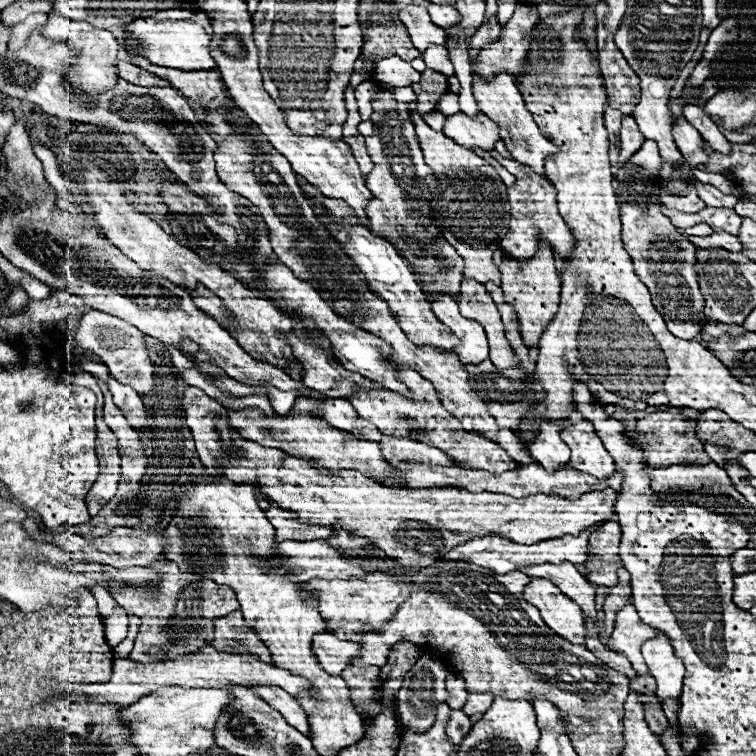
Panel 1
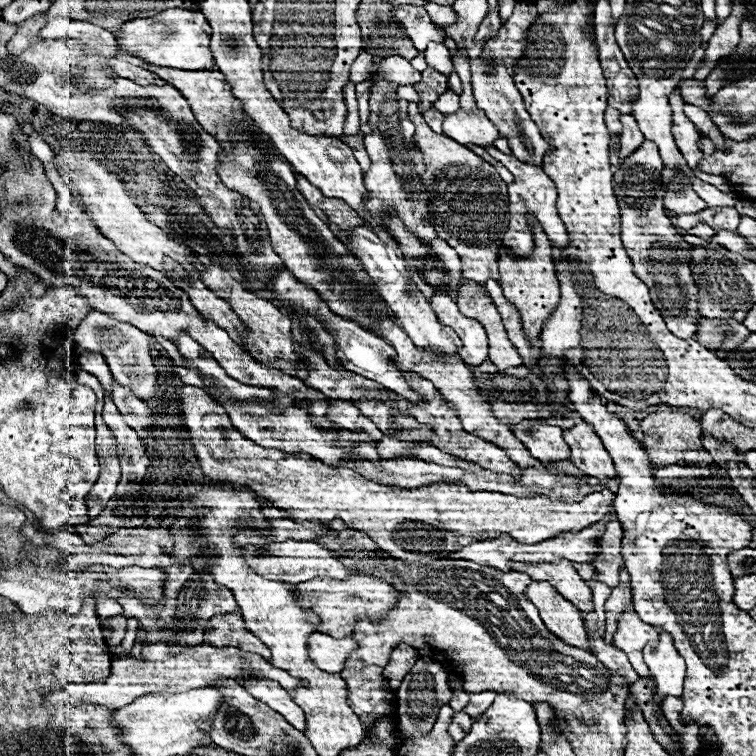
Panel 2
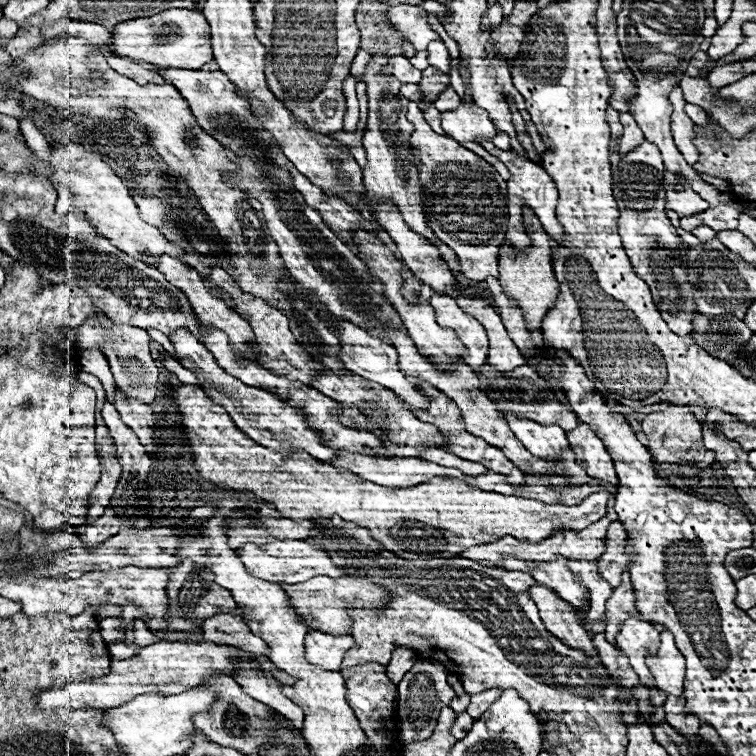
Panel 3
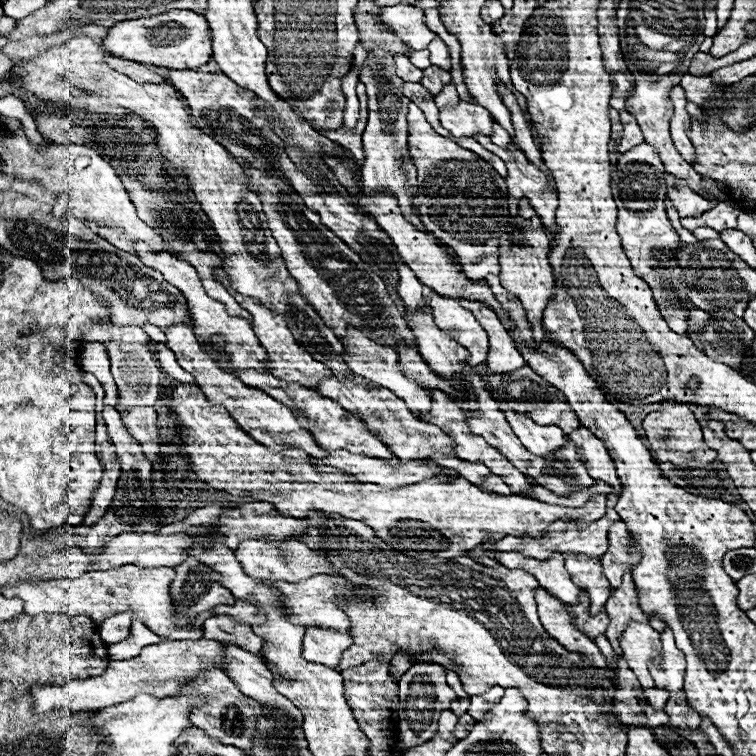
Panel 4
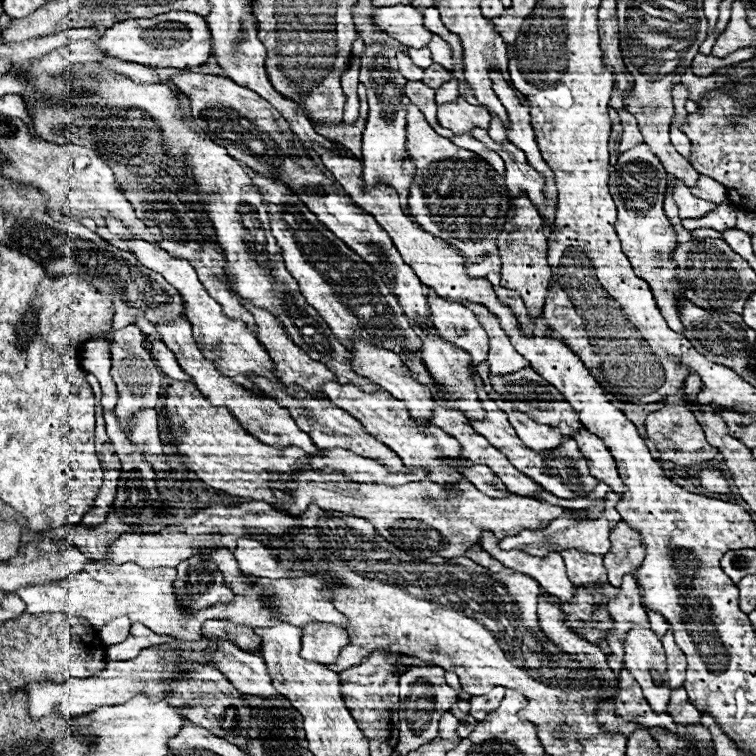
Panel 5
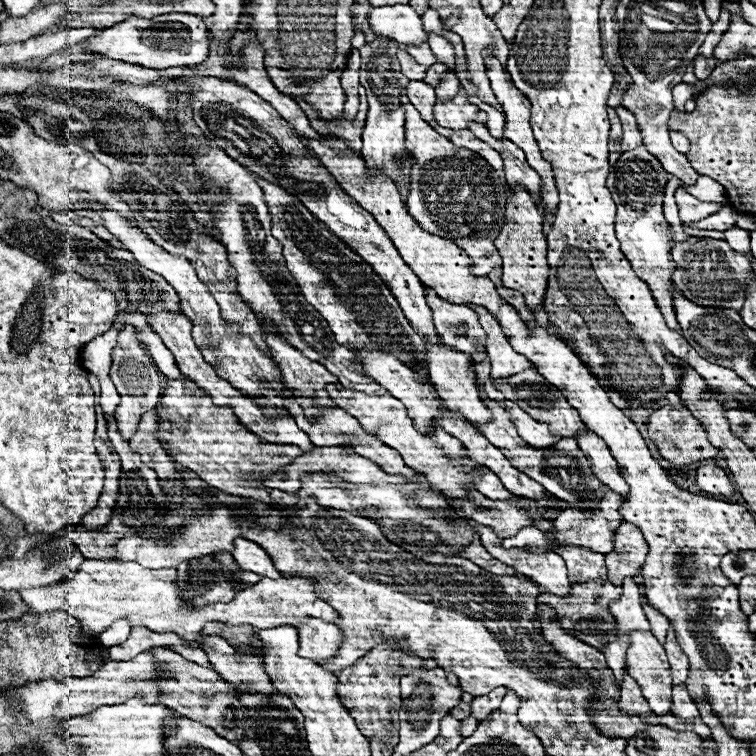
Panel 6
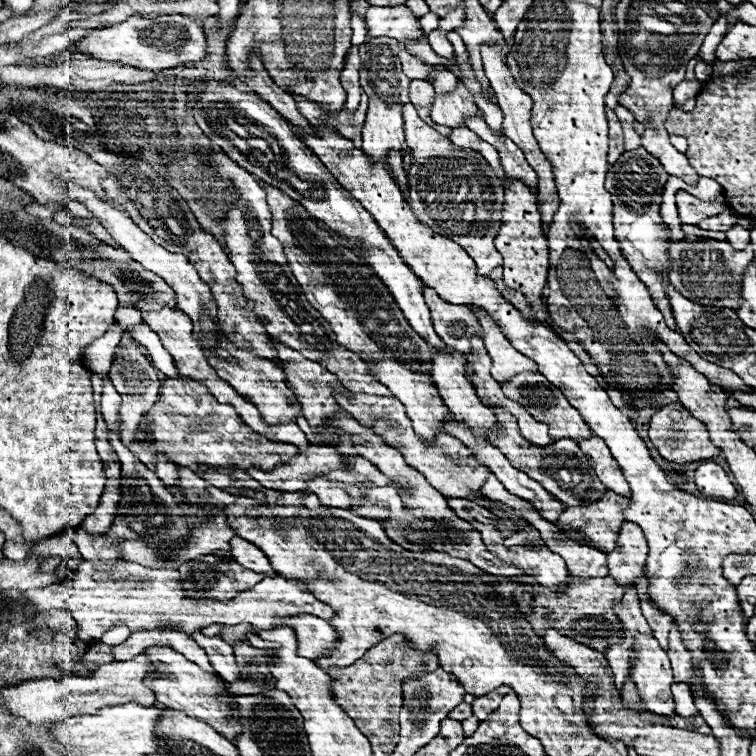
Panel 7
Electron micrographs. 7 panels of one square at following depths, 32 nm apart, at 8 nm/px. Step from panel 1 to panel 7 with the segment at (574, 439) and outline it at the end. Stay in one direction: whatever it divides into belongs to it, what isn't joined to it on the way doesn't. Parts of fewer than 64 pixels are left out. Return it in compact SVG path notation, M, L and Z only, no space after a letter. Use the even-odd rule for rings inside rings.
M590 436L590 438L582 438L578 444L580 444L582 452L590 458L590 466L594 468L594 472L602 480L602 484L608 490L618 492L620 496L628 496L630 488L628 488L616 460L610 456L610 450L604 444L604 440L598 436Z

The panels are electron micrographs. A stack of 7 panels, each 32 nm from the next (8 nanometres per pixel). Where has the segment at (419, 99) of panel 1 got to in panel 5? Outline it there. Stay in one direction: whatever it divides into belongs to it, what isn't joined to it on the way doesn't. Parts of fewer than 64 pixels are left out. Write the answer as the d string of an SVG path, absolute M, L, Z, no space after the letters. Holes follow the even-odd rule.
M440 66L440 70L424 70L424 84L428 86L428 88L432 88L432 90L438 90L444 82L448 82L450 80L450 72L448 70L444 70L442 66Z

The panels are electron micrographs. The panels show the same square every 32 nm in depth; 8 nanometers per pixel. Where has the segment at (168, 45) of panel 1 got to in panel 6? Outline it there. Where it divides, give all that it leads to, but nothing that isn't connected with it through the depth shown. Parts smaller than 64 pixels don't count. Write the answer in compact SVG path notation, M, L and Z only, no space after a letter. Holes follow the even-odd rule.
M170 12L170 14L154 16L152 20L132 16L110 28L98 30L96 36L88 38L88 46L104 58L162 70L162 68L196 66L196 64L204 62L208 58L210 36L208 36L208 28L204 26L204 20L200 16Z

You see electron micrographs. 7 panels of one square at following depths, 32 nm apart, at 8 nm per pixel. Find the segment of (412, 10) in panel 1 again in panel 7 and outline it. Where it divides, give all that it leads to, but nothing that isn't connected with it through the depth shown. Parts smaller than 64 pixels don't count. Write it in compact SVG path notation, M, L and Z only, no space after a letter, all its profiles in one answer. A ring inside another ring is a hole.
M404 4L398 6L370 6L366 12L366 24L372 38L388 36L398 42L424 38L420 18Z

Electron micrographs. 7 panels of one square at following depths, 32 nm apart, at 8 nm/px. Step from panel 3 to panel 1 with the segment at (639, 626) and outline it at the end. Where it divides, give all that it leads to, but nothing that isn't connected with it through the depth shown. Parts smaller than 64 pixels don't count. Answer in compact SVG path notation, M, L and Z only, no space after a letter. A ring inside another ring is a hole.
M628 602L618 614L616 614L616 624L614 630L608 638L608 646L614 648L616 652L622 652L634 666L638 674L648 674L646 662L640 654L640 646L654 638L656 632L648 624L644 624L634 608L632 602Z

